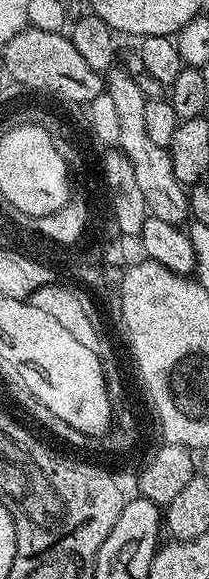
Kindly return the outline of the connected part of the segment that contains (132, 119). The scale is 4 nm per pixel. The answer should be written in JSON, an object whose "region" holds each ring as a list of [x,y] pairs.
{"region":[[[114,65],[107,72],[108,106],[119,112],[119,121],[115,131],[121,138],[119,149],[124,152],[127,161],[131,161],[131,169],[135,169],[135,182],[143,193],[149,206],[149,214],[160,217],[168,223],[184,224],[190,218],[189,194],[180,181],[175,178],[175,169],[171,169],[171,157],[168,147],[155,145],[147,133],[147,125],[143,122],[145,95],[135,83],[128,66]]]}

